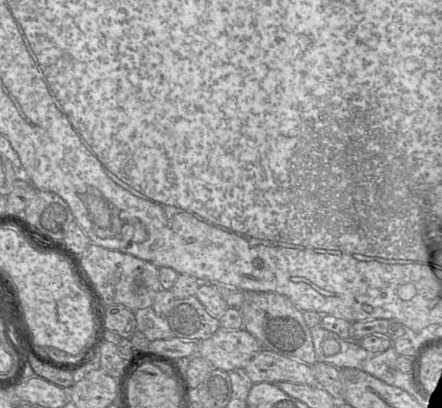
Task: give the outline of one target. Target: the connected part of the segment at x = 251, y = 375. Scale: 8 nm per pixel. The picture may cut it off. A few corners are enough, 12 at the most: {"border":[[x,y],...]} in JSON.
{"border":[[262,349],[244,371],[253,384],[317,386],[310,365]]}

